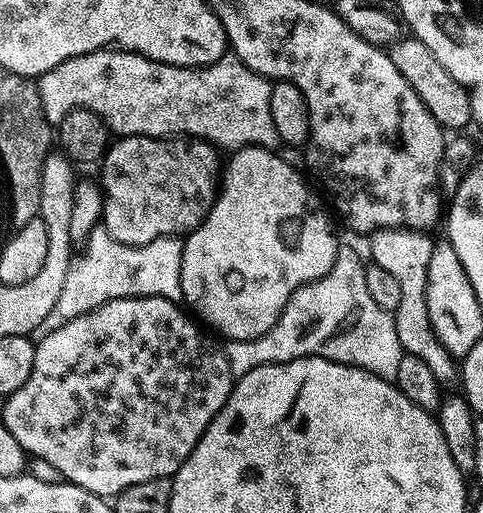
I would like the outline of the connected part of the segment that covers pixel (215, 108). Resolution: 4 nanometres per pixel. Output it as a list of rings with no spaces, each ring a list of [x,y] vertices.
[[[99,50],[96,52],[89,52],[83,56],[77,56],[76,58],[68,58],[64,62],[60,62],[52,70],[43,72],[41,76],[37,77],[36,83],[38,85],[38,93],[40,94],[40,102],[44,106],[44,114],[52,126],[57,126],[57,124],[72,110],[87,108],[95,112],[95,114],[106,123],[107,129],[109,129],[111,133],[118,132],[114,134],[117,134],[119,137],[153,136],[155,138],[170,138],[175,134],[181,134],[186,138],[209,140],[211,144],[221,146],[223,149],[225,149],[224,147],[230,148],[229,150],[237,150],[243,146],[257,146],[271,150],[277,149],[280,141],[278,138],[278,131],[276,130],[276,122],[272,122],[272,106],[270,105],[271,81],[253,67],[250,67],[251,69],[246,67],[250,66],[247,66],[234,54],[227,54],[214,64],[207,64],[201,68],[177,68],[174,64],[157,64],[155,60],[150,60],[146,56],[138,56],[134,52]]]

